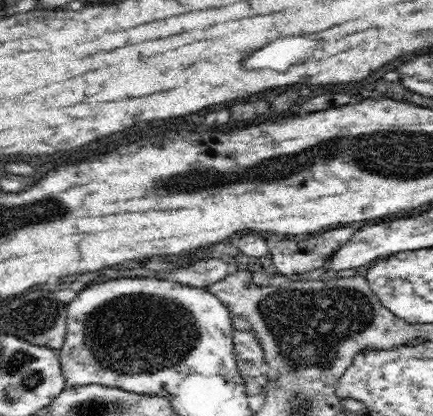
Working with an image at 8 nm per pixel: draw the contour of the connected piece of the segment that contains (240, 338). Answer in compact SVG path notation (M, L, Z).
M233 330L234 354L240 374L261 378L267 363L255 331Z

